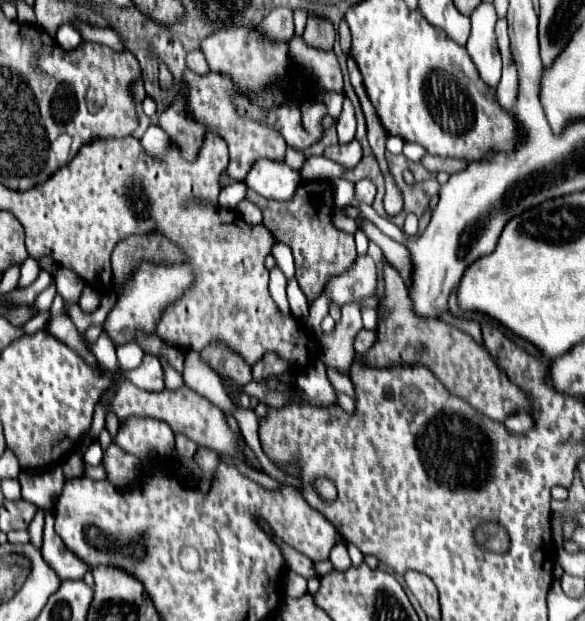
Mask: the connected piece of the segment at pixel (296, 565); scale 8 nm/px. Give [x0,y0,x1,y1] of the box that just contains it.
[282,545,320,579]

